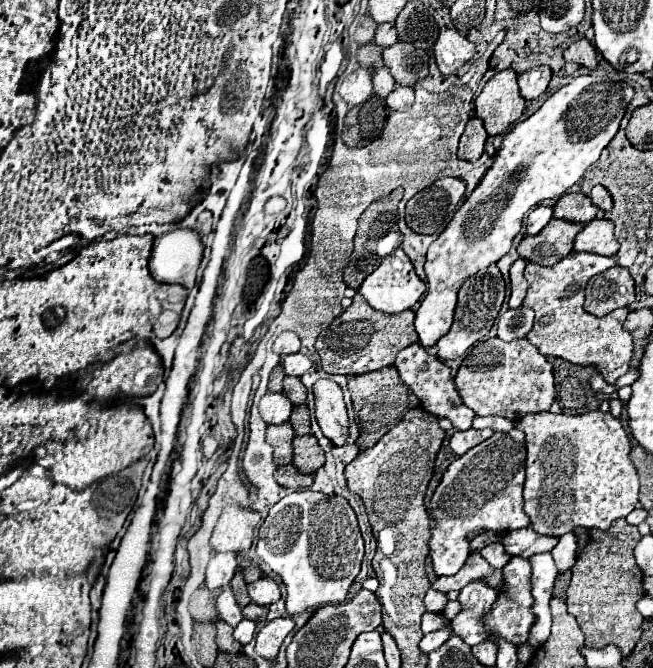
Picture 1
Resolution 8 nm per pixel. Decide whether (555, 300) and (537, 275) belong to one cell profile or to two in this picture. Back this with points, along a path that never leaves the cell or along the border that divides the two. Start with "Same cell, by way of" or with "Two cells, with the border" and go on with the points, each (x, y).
Same cell, by way of (554, 303)

